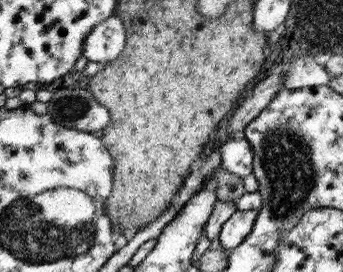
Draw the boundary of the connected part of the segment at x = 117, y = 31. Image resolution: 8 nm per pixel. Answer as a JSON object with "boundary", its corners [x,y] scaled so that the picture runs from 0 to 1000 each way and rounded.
{"boundary":[[[341,59],[271,96],[248,154],[245,206],[259,228],[318,232],[338,221],[364,180],[364,92]]]}

